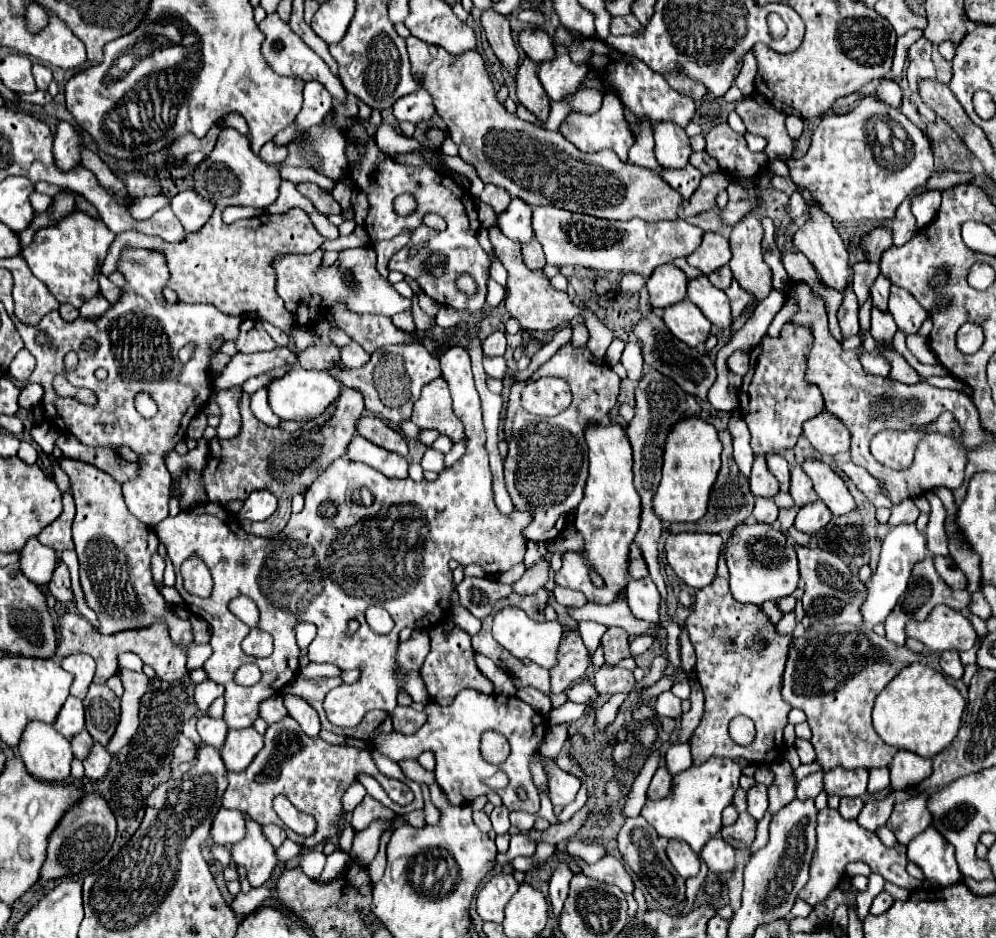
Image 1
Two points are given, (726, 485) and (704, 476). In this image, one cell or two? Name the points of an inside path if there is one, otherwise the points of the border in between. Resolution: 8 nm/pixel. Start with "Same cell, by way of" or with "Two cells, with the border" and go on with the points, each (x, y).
Two cells, with the border (668, 525), (670, 523), (698, 522), (708, 514), (712, 499), (712, 489), (722, 466), (720, 459), (722, 452), (721, 440)

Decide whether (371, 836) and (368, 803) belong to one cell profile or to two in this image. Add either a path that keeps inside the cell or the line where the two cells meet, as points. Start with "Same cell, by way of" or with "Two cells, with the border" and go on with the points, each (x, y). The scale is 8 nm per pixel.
Two cells, with the border (356, 831), (366, 830), (367, 826), (371, 825), (371, 822), (374, 822), (378, 819), (387, 819), (388, 821), (393, 821)

